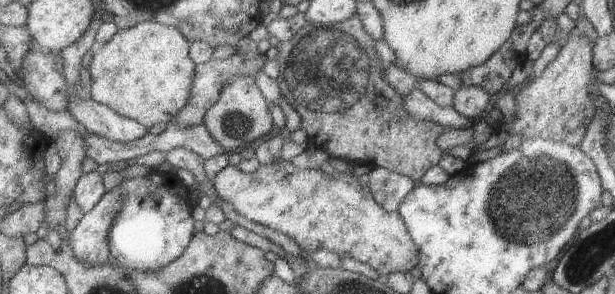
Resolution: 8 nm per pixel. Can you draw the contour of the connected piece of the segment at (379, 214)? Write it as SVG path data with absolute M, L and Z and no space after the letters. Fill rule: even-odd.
M280 160L274 164L262 164L252 173L228 165L216 174L213 185L219 197L230 202L231 209L238 214L290 236L307 252L328 250L335 252L340 258L356 258L360 262L370 264L383 278L394 272L408 273L421 260L418 248L400 213L384 210L382 205L374 200L369 185L362 184L354 174L336 171L332 178L328 178L321 168L300 170L292 161Z

